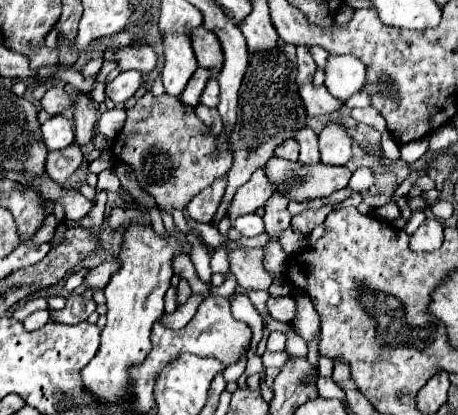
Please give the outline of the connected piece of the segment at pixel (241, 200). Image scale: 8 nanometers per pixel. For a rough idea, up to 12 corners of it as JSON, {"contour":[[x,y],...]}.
{"contour":[[262,169],[236,191],[230,223],[266,205],[274,187]]}

